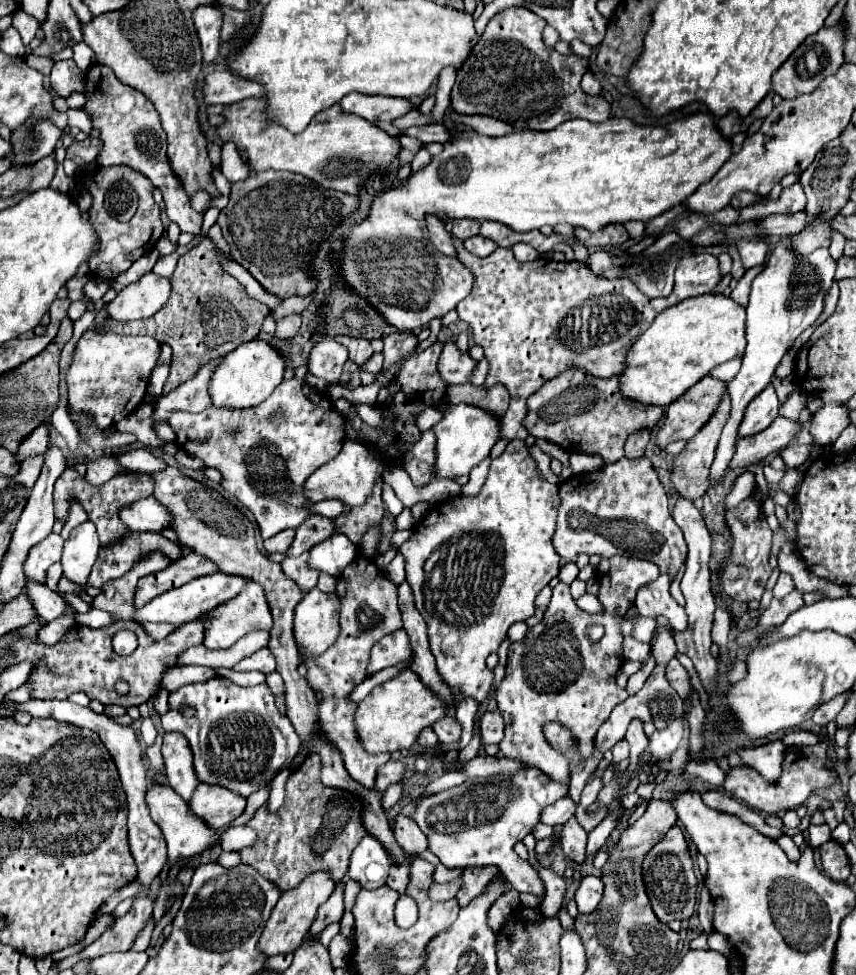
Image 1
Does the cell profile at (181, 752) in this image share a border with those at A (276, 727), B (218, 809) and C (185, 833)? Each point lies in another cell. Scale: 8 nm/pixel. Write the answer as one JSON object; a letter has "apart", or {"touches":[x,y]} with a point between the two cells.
{"A":{"touches":[184,736]},"B":{"touches":[193,792]},"C":{"touches":[177,792]}}

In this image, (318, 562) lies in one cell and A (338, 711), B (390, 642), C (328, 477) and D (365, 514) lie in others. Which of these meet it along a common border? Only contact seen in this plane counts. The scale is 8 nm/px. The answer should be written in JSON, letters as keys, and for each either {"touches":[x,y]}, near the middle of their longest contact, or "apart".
{"A":{"touches":[348,564]},"B":"apart","C":"apart","D":{"touches":[348,537]}}

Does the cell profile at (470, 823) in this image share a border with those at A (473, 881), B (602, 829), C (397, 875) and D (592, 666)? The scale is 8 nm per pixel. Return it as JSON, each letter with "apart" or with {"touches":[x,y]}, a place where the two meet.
{"A":{"touches":[484,865]},"B":"apart","C":"apart","D":{"touches":[547,775]}}

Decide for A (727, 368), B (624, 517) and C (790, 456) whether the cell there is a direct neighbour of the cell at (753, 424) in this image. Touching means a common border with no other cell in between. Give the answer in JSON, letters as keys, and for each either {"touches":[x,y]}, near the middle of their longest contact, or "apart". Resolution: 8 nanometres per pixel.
{"A":"apart","B":"apart","C":"apart"}

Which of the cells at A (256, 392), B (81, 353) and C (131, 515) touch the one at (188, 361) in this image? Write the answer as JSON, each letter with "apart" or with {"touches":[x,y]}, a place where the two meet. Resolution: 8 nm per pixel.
{"A":{"touches":[239,346]},"B":{"touches":[132,335]},"C":"apart"}

